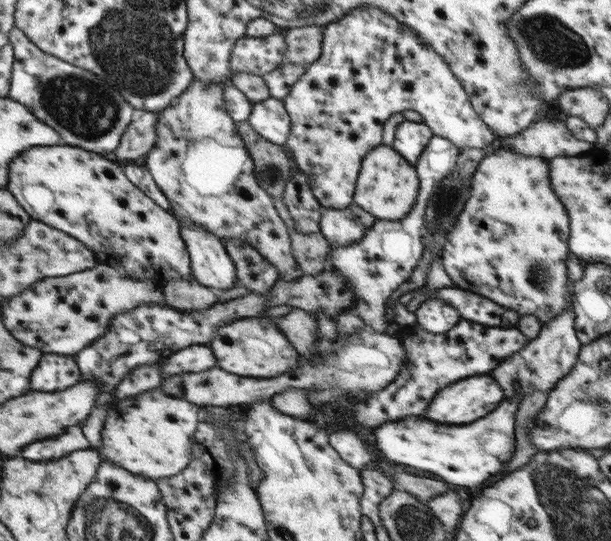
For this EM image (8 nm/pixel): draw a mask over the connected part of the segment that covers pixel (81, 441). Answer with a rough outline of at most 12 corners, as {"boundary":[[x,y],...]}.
{"boundary":[[79,424],[60,435],[27,445],[30,461],[62,459],[93,448]]}

